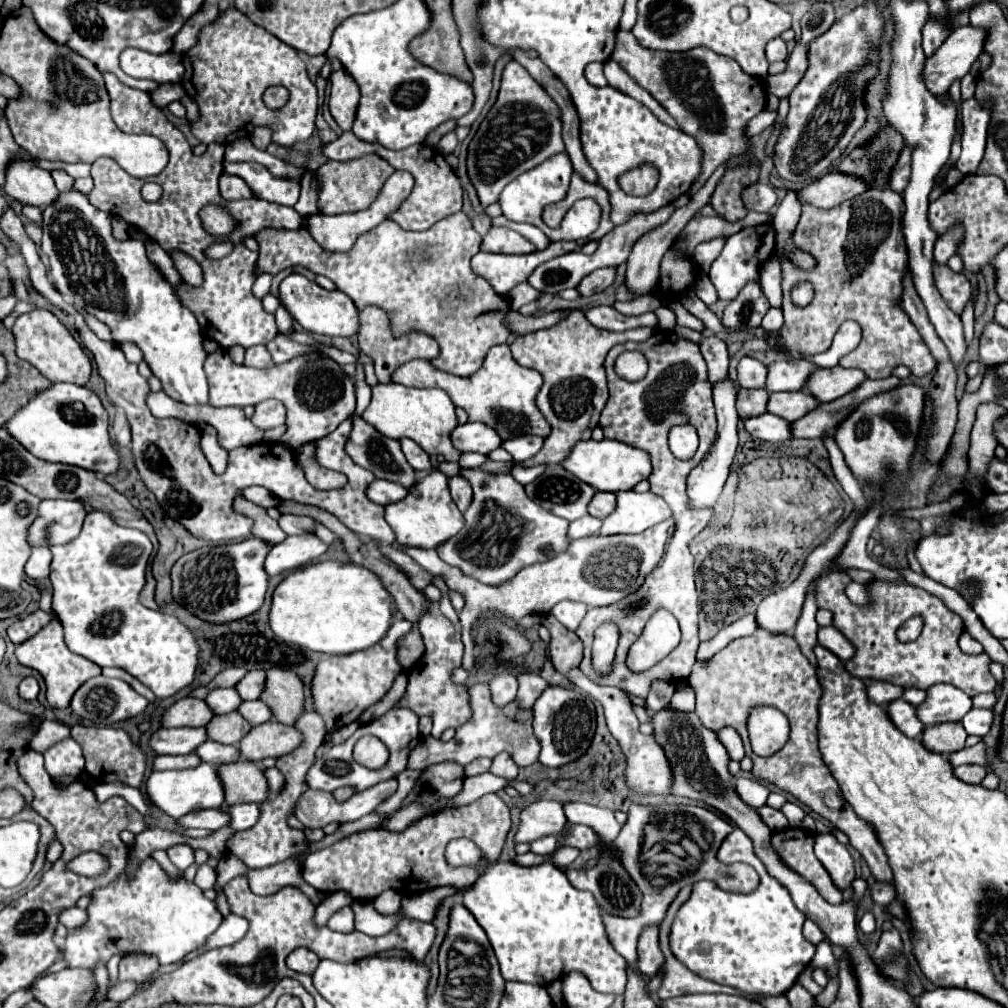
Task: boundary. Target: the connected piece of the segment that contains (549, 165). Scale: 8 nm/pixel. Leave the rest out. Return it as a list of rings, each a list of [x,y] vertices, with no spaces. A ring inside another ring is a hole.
[[[557,153],[553,155],[549,161],[543,161],[541,165],[537,165],[535,169],[519,175],[515,181],[511,181],[499,197],[499,205],[503,209],[503,215],[511,221],[519,221],[519,223],[531,223],[535,227],[539,227],[551,241],[559,241],[563,237],[561,229],[551,229],[543,223],[543,209],[547,205],[559,203],[561,199],[565,199],[567,189],[569,189],[569,181],[571,181],[571,161],[567,157],[567,153]]]

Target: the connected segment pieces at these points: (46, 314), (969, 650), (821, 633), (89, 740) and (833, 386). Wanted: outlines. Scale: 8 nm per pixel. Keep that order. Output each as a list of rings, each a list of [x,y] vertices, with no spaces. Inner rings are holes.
[[[35,309],[31,313],[23,313],[17,317],[15,327],[15,353],[23,361],[31,363],[37,367],[49,381],[53,383],[75,383],[75,385],[85,385],[91,377],[91,361],[79,341],[69,333],[69,329],[47,309]]]
[[[963,631],[963,635],[959,637],[959,647],[967,655],[979,655],[979,653],[983,653],[983,645],[977,639],[973,639],[967,631]]]
[[[829,625],[829,627],[819,627],[819,631],[817,631],[817,641],[819,641],[819,645],[823,645],[825,649],[833,651],[841,661],[847,661],[847,659],[851,659],[851,657],[855,655],[853,645],[851,645],[833,625]]]
[[[75,725],[71,727],[71,737],[81,745],[85,755],[85,773],[101,783],[123,783],[129,787],[141,787],[145,769],[147,769],[147,755],[143,749],[131,739],[125,729],[117,727],[85,727]]]
[[[817,369],[807,381],[807,387],[815,397],[819,397],[819,401],[835,401],[857,389],[865,379],[867,375],[861,369]]]

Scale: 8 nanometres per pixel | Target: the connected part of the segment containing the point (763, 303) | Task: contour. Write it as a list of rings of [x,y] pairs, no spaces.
[[[747,283],[741,293],[725,307],[723,313],[723,327],[727,329],[755,329],[761,325],[763,315],[769,309],[769,301],[765,299],[759,283]]]

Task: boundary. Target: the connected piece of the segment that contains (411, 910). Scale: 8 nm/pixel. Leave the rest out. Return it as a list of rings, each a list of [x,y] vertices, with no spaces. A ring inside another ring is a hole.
[[[439,887],[439,889],[415,893],[415,897],[405,895],[403,905],[401,905],[401,911],[403,911],[401,915],[413,917],[419,921],[433,921],[437,907],[443,903],[443,899],[447,899],[455,893],[457,893],[455,887]]]

